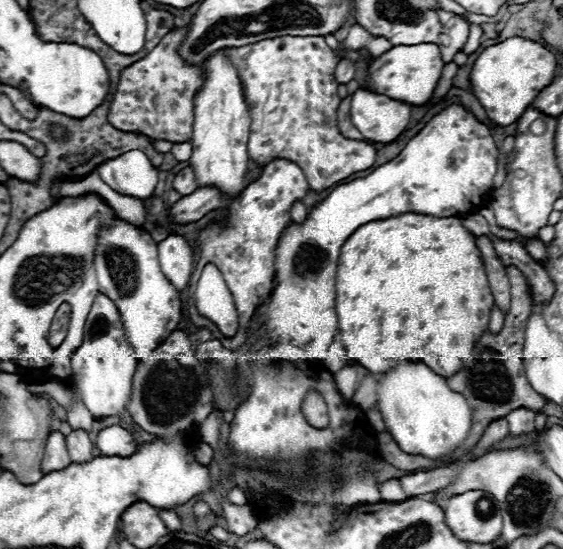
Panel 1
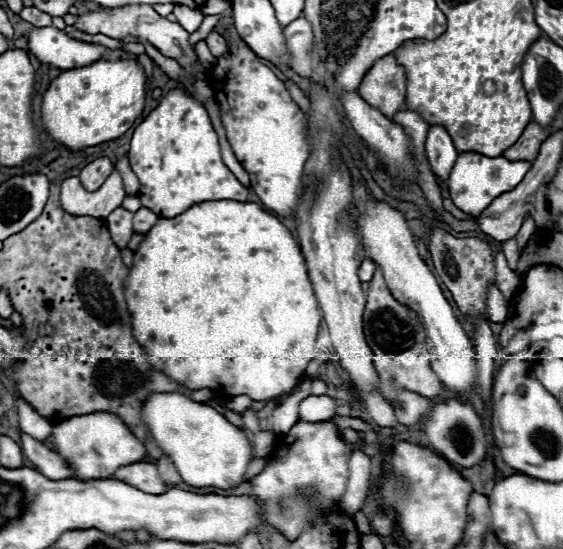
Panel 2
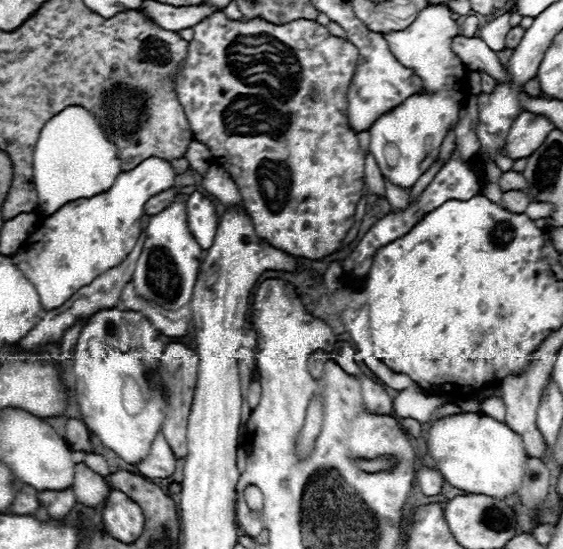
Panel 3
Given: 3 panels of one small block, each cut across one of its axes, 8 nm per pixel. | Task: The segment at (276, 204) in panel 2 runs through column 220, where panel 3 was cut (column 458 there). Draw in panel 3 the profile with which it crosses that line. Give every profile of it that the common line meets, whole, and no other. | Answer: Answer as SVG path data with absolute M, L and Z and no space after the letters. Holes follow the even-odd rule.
M428 6L418 14L418 18L408 28L384 34L392 56L400 64L404 64L406 68L424 68L426 70L424 92L412 94L406 102L402 102L394 110L386 112L384 116L380 116L378 122L374 122L374 126L370 128L370 154L376 158L384 178L390 180L392 184L400 186L400 188L412 188L416 184L416 180L436 162L436 158L440 154L442 140L448 134L448 130L458 124L460 106L468 98L468 72L466 72L466 66L452 52L452 38L458 36L458 34L460 34L460 24L450 18L450 14L448 14L448 10L444 6ZM438 68L440 68L440 74L428 76L428 72L438 70Z

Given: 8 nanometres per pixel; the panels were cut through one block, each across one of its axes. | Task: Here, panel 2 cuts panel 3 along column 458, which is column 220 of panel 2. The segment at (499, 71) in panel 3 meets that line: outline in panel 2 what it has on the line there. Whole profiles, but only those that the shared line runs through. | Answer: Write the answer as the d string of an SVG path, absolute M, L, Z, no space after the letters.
M210 32L210 36L206 38L206 44L208 44L208 48L210 48L210 52L216 56L216 58L220 58L224 52L226 52L226 48L228 48L228 42L224 40L224 36L220 36L218 32Z

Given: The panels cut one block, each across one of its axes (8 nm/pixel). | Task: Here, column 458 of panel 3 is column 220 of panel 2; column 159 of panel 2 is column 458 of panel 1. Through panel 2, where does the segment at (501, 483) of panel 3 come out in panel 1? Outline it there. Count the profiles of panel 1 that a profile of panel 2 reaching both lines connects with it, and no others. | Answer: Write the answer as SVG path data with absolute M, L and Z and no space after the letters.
M400 362L384 374L372 374L378 380L376 408L382 414L386 432L408 454L440 458L458 448L470 430L470 406L462 394L446 386L446 378L434 374L420 362Z

